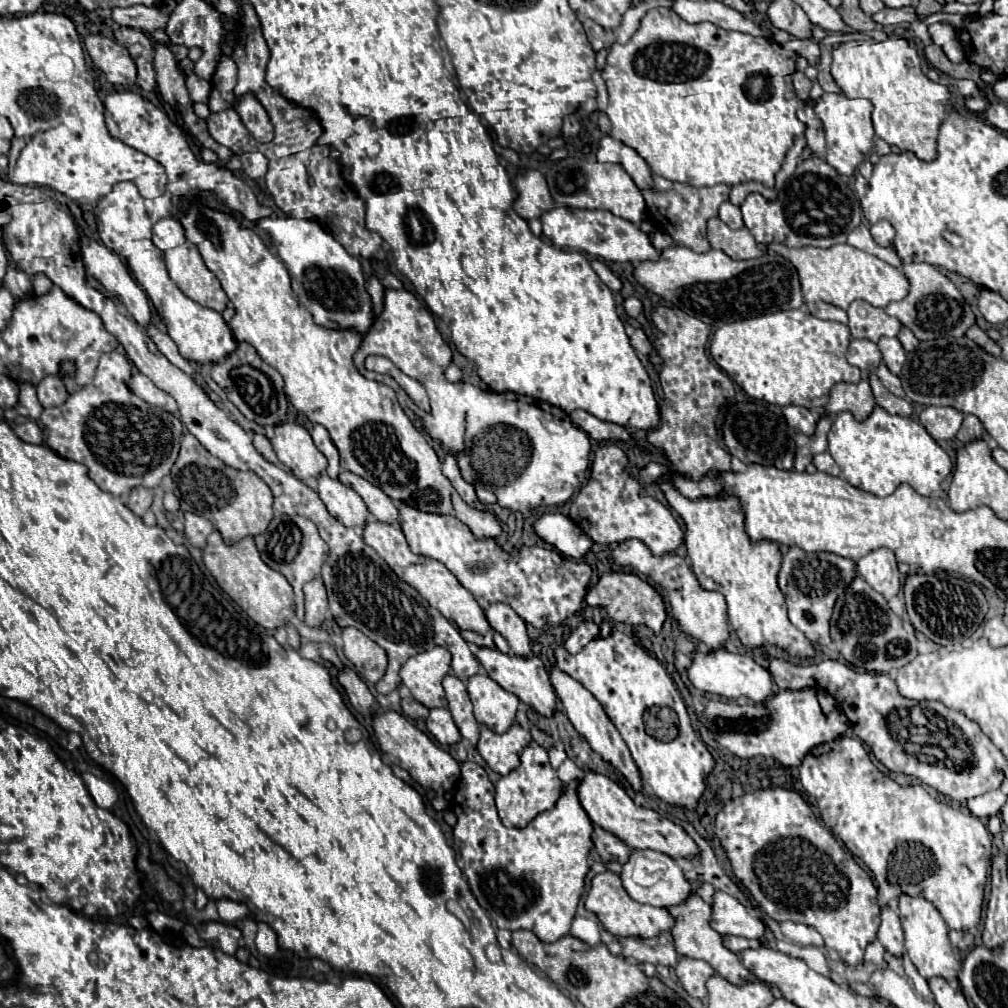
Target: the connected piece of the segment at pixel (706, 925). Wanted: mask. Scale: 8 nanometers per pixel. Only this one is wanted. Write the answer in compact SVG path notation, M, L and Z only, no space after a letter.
M691 894L683 904L677 904L677 906L669 906L669 912L673 914L675 918L675 926L671 928L671 934L675 938L675 948L681 956L687 956L687 958L699 958L699 960L705 960L709 962L715 972L719 972L723 978L727 978L729 982L733 982L735 986L743 986L747 982L761 982L759 978L755 978L753 974L749 974L749 970L745 970L745 966L741 966L741 958L737 952L729 950L723 942L723 936L717 934L713 928L711 928L711 922L709 918L713 916L713 908L711 904L703 902L703 898L699 894Z

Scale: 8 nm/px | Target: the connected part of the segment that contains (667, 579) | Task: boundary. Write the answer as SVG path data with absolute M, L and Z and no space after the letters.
M631 538L621 542L613 552L611 552L611 560L619 566L631 566L637 572L649 576L651 580L655 580L659 586L663 586L669 592L669 600L671 600L671 610L673 616L677 618L677 622L681 624L681 628L705 642L711 650L721 648L723 642L729 638L729 626L727 626L727 606L725 606L725 598L721 592L715 590L705 590L693 570L687 566L687 560L681 558L679 554L663 554L663 556L655 556L641 540Z

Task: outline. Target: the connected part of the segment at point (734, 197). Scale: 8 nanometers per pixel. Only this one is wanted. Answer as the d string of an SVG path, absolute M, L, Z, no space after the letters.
M745 182L745 184L737 184L737 186L731 188L729 202L735 204L735 206L741 206L741 202L743 202L743 200L747 198L747 194L751 194L751 192L759 192L759 194L763 194L763 196L767 196L767 198L775 196L775 190L769 190L769 188L761 186L759 182Z

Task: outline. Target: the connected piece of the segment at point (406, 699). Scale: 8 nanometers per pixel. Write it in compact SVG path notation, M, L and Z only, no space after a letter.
M403 696L401 708L403 708L403 716L413 718L413 720L417 720L417 718L427 718L427 714L429 714L429 708L425 708L425 706L423 706L421 702L417 702L413 696Z

